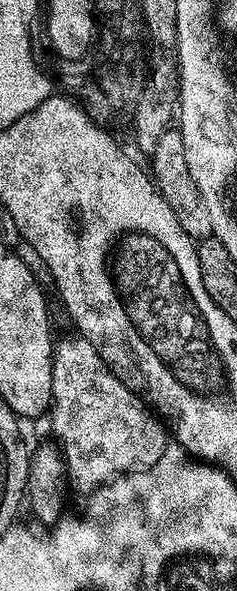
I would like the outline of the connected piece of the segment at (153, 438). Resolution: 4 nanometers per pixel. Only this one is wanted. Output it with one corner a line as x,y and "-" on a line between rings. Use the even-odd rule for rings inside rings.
81,336
60,339
53,347
52,355
52,428
56,431
62,445
64,461
68,464
68,475
82,487
91,489
107,481
115,480
130,472
141,472
143,468
154,466
158,458
167,450
170,443
169,433
151,408
141,396
126,387
112,371
108,364
89,340

